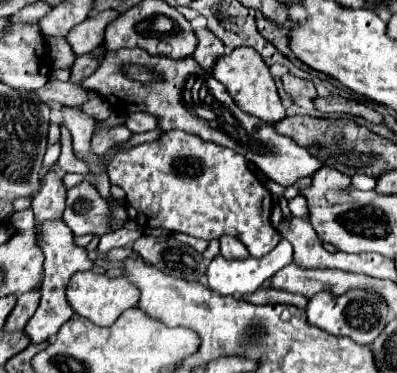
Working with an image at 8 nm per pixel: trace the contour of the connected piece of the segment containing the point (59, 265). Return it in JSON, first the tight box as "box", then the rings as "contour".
{"box":[25,220,91,344],"contour":[[[49,220],[43,222],[39,226],[39,248],[45,254],[45,272],[43,272],[43,280],[41,280],[41,302],[37,312],[31,316],[29,324],[25,326],[25,334],[31,338],[33,344],[45,342],[51,336],[57,334],[57,330],[73,316],[73,310],[69,308],[67,300],[65,300],[65,288],[69,278],[79,272],[79,270],[91,270],[91,260],[87,258],[85,248],[79,248],[73,244],[73,232],[69,230],[69,226],[63,224],[63,220]]]}

